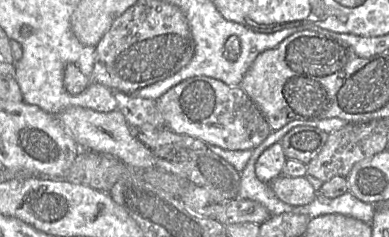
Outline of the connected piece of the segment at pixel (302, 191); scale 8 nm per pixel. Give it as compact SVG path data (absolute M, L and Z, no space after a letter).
M281 174L270 184L276 196L284 203L292 206L308 205L317 194L305 176L290 177Z

